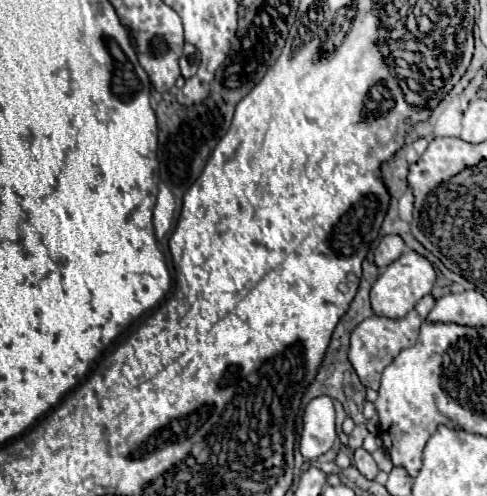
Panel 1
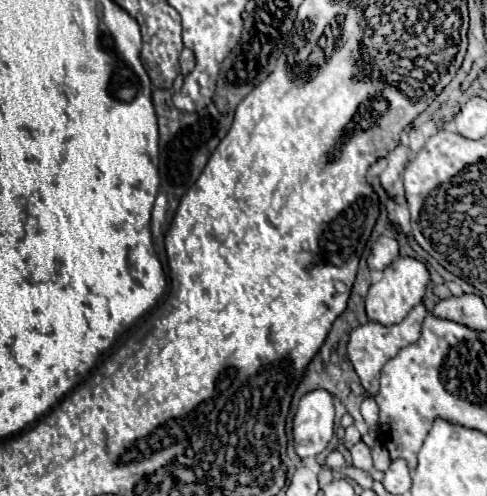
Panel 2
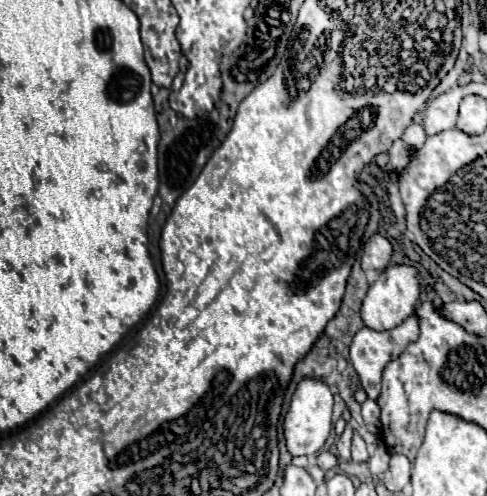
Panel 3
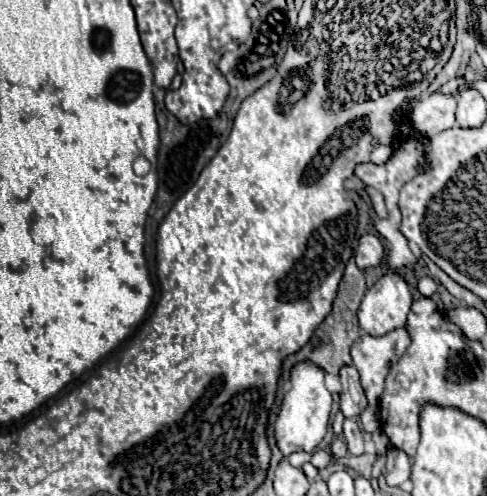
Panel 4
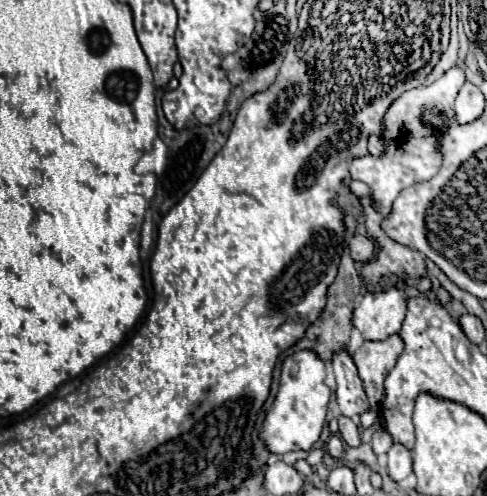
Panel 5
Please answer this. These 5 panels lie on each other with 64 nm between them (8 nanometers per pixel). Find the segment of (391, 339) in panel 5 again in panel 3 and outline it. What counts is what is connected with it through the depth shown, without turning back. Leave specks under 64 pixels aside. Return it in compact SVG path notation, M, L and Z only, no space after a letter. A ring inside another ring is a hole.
M412 314L408 316L400 326L392 328L392 330L384 330L384 332L376 332L372 328L362 328L360 332L356 332L356 336L352 338L352 344L350 344L350 360L356 368L356 374L360 378L360 384L364 388L364 392L368 394L368 398L376 400L378 394L380 394L380 382L382 382L382 370L384 366L394 360L396 356L400 356L400 352L416 340L416 336L420 334L420 328L418 328L418 316Z

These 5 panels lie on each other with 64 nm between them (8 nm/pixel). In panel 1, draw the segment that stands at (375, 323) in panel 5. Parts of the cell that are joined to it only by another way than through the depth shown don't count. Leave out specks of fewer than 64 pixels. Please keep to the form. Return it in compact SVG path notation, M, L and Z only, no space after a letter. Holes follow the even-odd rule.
M408 250L396 262L392 262L382 272L382 276L376 280L376 284L372 286L372 292L370 292L372 308L380 316L402 318L402 316L406 316L416 306L416 302L422 296L426 296L426 294L432 292L434 282L436 282L436 270L434 270L432 262L428 258L424 258L422 254L418 254L414 250Z

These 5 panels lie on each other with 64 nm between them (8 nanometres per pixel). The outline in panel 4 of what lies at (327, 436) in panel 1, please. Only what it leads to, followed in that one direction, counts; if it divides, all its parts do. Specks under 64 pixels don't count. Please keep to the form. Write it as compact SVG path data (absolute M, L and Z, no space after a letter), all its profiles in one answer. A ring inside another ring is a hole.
M310 362L294 366L290 382L292 382L292 388L284 396L284 402L282 402L282 408L278 412L278 420L274 426L276 442L284 456L290 456L292 452L310 452L312 454L328 432L332 396L330 396L328 388L324 386L324 372Z

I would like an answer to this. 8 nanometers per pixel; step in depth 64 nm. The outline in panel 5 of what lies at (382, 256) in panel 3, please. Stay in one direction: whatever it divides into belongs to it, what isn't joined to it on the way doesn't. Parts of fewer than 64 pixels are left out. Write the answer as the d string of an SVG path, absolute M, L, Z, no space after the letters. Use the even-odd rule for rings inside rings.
M356 234L350 240L350 256L358 262L358 264L366 264L368 260L372 260L376 254L376 244L372 238L368 236L360 236Z

